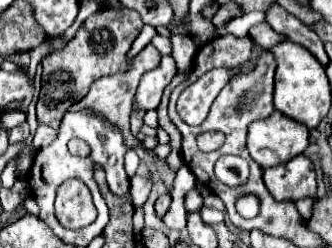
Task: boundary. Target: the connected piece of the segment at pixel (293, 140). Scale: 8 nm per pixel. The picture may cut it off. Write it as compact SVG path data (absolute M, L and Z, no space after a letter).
M274 111L266 119L258 119L248 129L250 157L262 167L274 167L304 153L308 147L308 129Z

